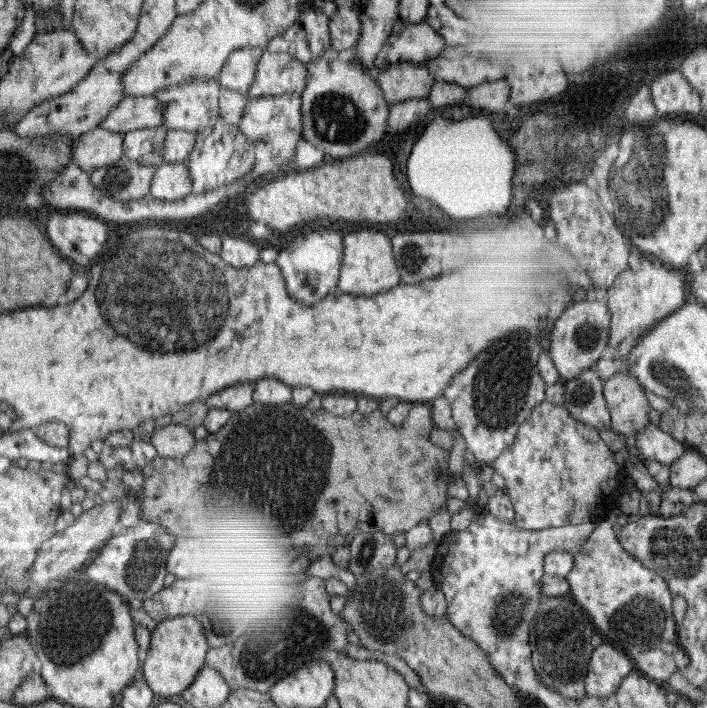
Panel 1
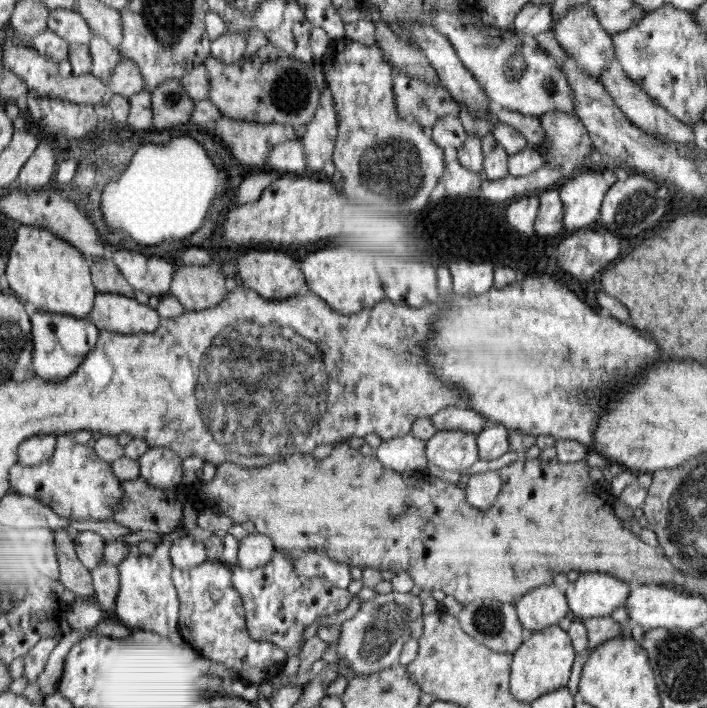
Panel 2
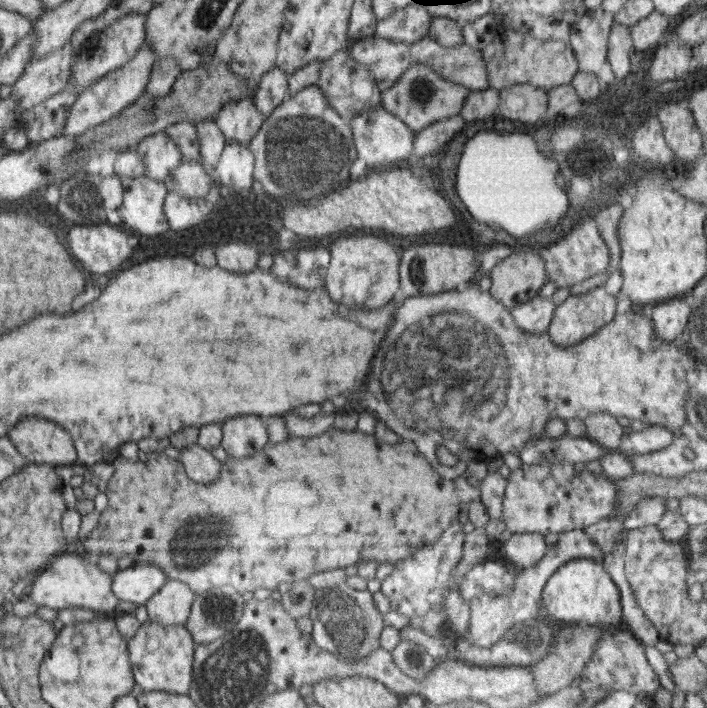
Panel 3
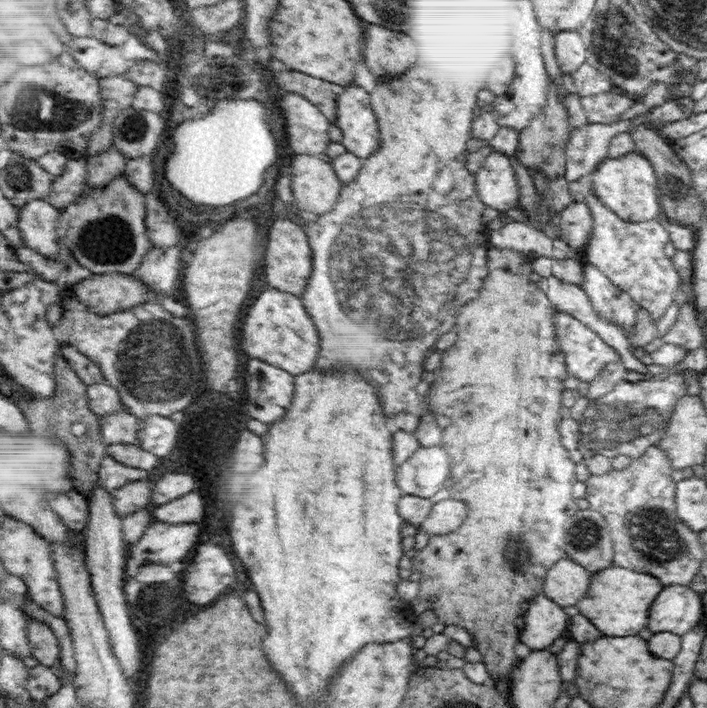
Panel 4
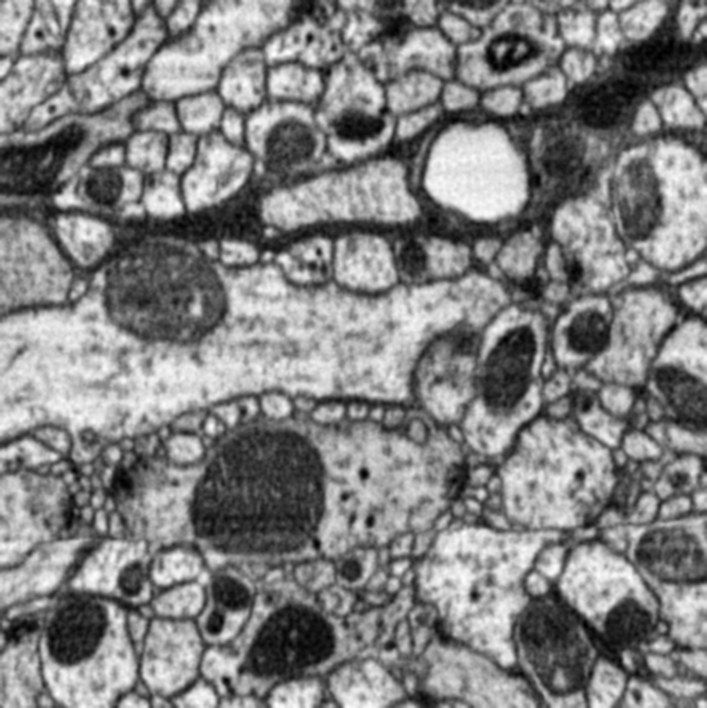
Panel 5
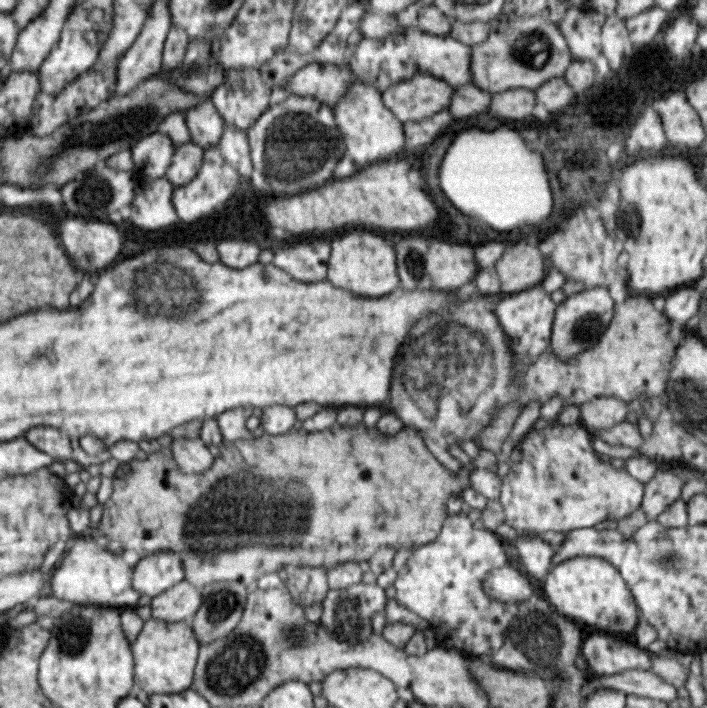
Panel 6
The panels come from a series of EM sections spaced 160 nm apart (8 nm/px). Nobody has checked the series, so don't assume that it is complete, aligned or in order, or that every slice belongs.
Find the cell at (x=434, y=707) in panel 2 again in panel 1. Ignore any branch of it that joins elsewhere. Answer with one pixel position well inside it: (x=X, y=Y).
(x=307, y=689)

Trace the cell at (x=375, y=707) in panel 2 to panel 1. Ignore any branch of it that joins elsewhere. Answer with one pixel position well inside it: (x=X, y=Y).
(x=369, y=688)

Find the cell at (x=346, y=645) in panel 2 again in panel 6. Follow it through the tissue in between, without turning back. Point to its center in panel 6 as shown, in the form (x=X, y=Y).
(x=347, y=613)

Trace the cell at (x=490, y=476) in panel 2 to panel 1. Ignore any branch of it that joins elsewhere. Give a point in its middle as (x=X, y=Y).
(x=174, y=441)

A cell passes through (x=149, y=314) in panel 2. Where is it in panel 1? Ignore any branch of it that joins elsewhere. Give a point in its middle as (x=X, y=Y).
(x=578, y=338)

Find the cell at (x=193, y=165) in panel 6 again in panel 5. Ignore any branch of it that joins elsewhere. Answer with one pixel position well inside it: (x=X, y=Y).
(x=182, y=149)

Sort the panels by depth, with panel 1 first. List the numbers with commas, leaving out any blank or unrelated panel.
1, 5, 6, 3, 4, 2

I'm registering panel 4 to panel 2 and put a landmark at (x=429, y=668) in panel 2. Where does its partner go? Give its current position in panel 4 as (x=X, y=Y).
(x=648, y=487)

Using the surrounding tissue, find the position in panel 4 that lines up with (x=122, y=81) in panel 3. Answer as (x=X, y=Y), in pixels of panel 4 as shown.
(x=42, y=531)

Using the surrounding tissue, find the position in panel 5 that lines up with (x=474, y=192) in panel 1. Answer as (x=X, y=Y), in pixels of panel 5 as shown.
(x=474, y=192)

